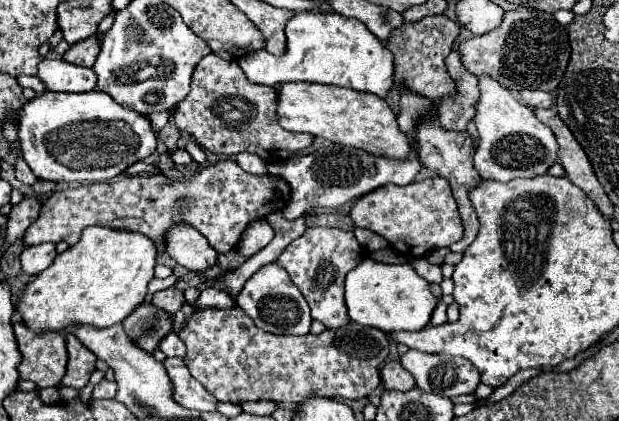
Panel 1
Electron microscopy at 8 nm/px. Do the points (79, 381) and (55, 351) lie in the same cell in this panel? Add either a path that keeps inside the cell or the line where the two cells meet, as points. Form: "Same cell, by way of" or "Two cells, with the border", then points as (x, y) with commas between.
Two cells, with the border (60, 385), (61, 380), (65, 377), (68, 362), (66, 332)

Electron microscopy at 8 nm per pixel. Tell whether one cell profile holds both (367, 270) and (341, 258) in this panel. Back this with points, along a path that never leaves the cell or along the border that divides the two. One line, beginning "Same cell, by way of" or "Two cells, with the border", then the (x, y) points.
Two cells, with the border (350, 321), (344, 299), (345, 278), (368, 255)

